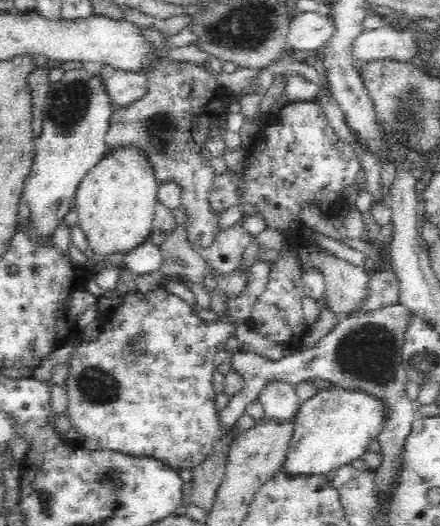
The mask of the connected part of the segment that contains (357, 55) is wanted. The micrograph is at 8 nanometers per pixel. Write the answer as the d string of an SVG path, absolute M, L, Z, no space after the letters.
M388 25L376 29L363 30L353 41L350 54L354 61L394 60L405 62L420 53L416 37L408 31L394 31Z

